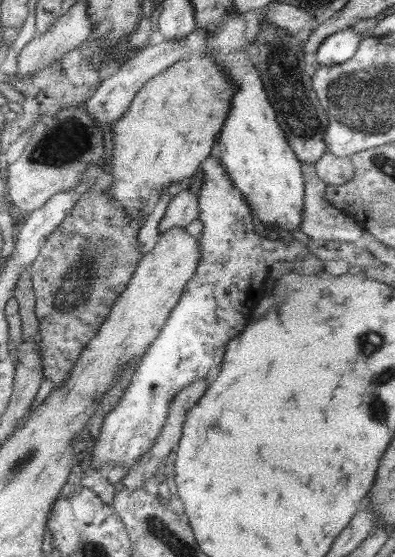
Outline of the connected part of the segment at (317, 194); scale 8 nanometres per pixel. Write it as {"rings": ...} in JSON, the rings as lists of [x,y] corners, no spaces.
{"rings":[[[300,163],[300,169],[304,182],[304,205],[298,226],[301,232],[313,240],[357,240],[363,229],[361,224],[323,198],[327,184],[316,175],[314,165]]]}

